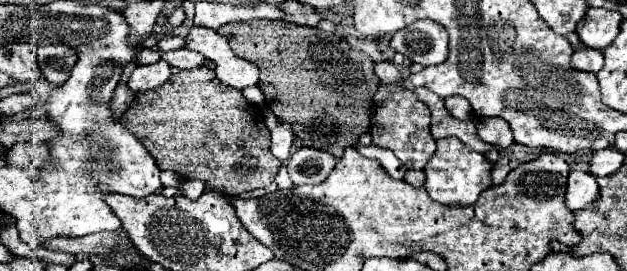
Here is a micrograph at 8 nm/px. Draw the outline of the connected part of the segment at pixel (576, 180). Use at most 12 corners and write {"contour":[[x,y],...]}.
{"contour":[[570,171],[566,205],[572,211],[600,199],[596,177]]}

